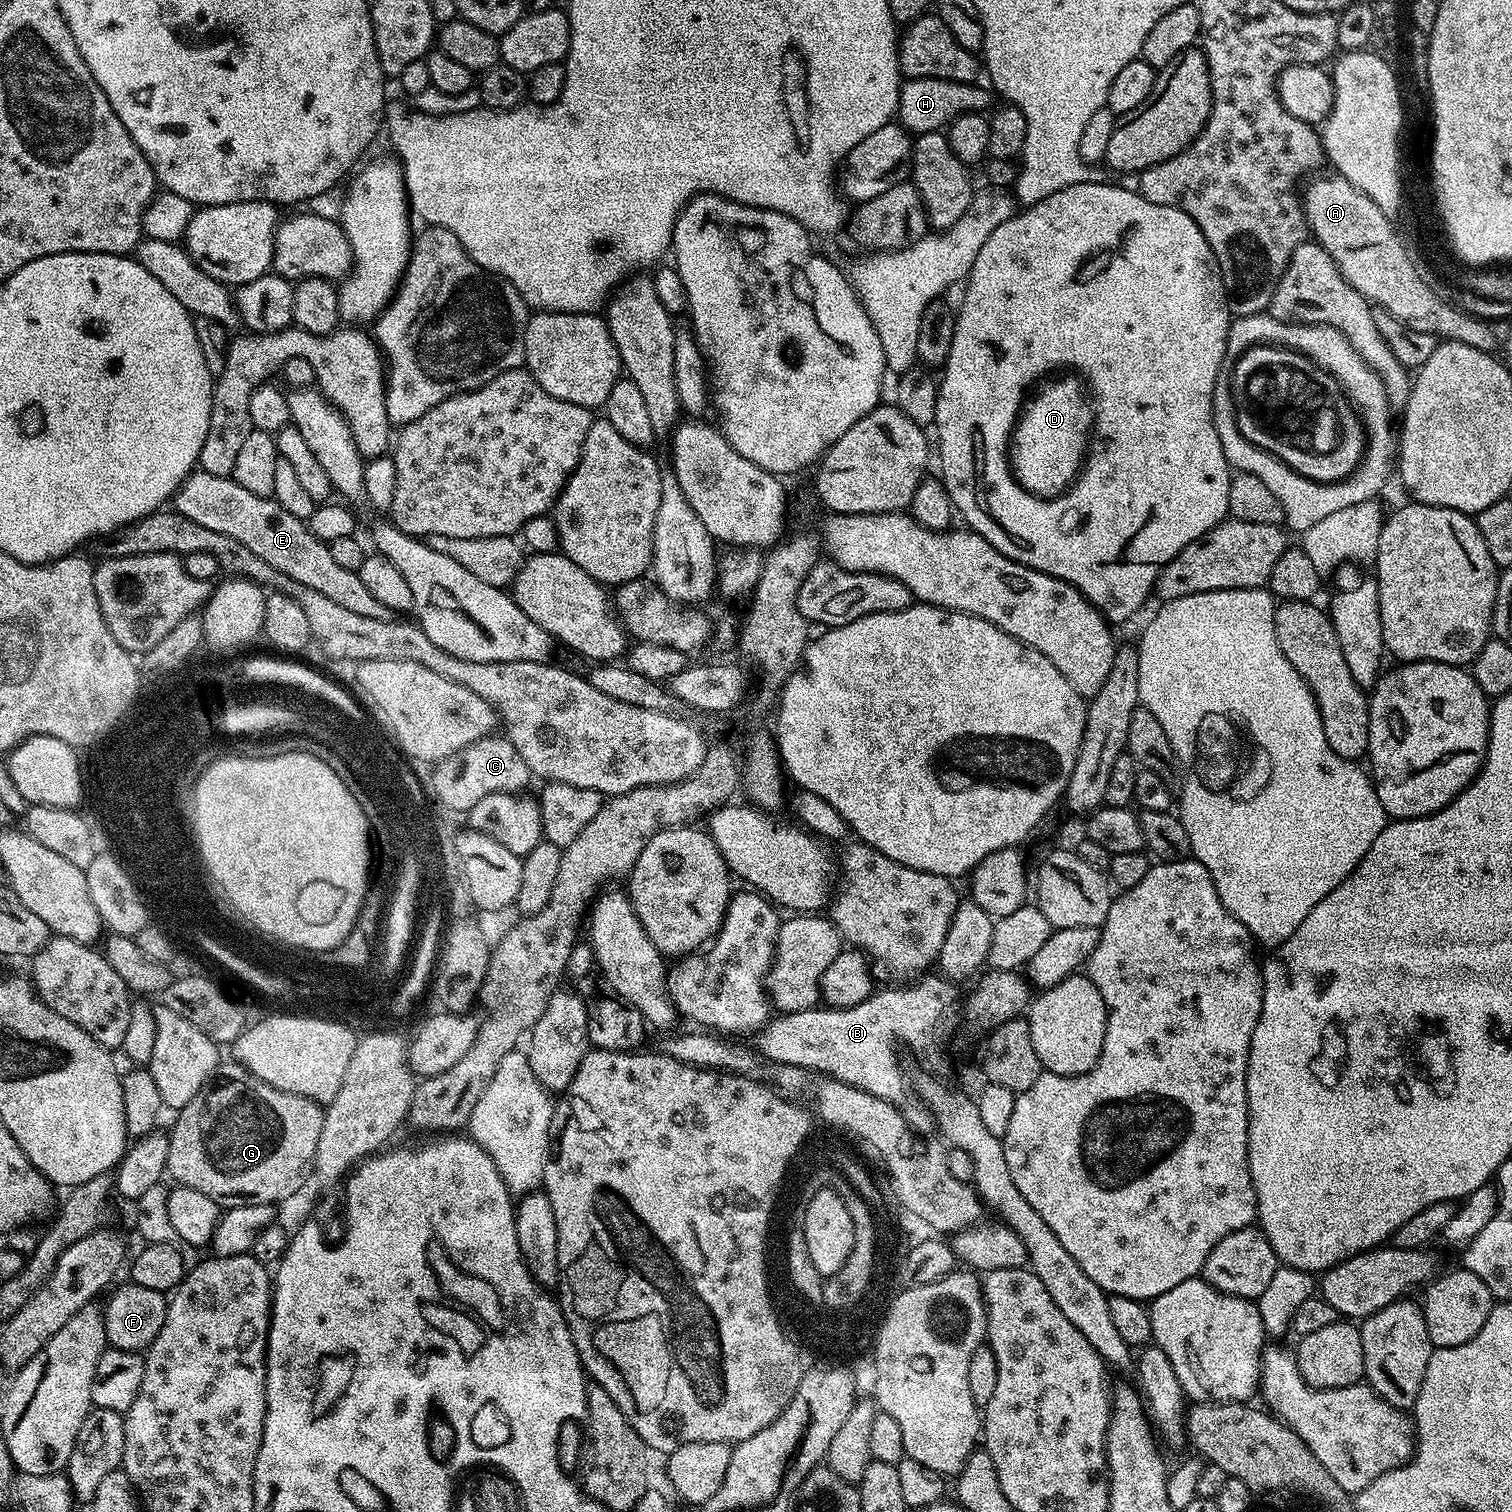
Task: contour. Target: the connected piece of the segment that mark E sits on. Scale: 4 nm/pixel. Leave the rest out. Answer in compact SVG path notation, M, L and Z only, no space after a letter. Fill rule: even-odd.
M196 470L177 490L174 508L192 522L206 526L206 530L214 530L242 542L246 550L258 554L258 558L274 566L274 570L294 578L294 582L302 586L310 586L310 590L318 590L318 594L326 594L330 602L346 606L346 610L353 614L363 614L365 618L393 619L392 611L382 606L370 590L366 590L360 573L344 569L330 554L327 543L318 539L305 521L294 518L290 510L282 510L274 498L250 494L250 490L242 490L242 486L229 477Z

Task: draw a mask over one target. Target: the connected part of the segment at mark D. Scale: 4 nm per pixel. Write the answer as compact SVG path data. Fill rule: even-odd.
M1049 379L1043 385L1045 388L1032 401L1027 401L1028 409L1026 404L1015 425L1010 440L1010 468L1019 487L1033 496L1059 496L1076 479L1083 465L1089 443L1090 416L1086 411L1085 389L1079 379L1072 379Z

